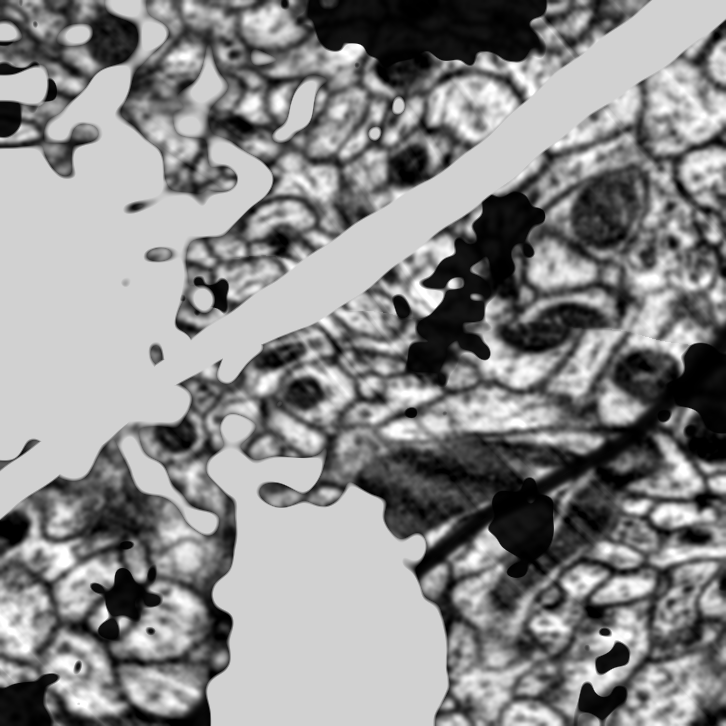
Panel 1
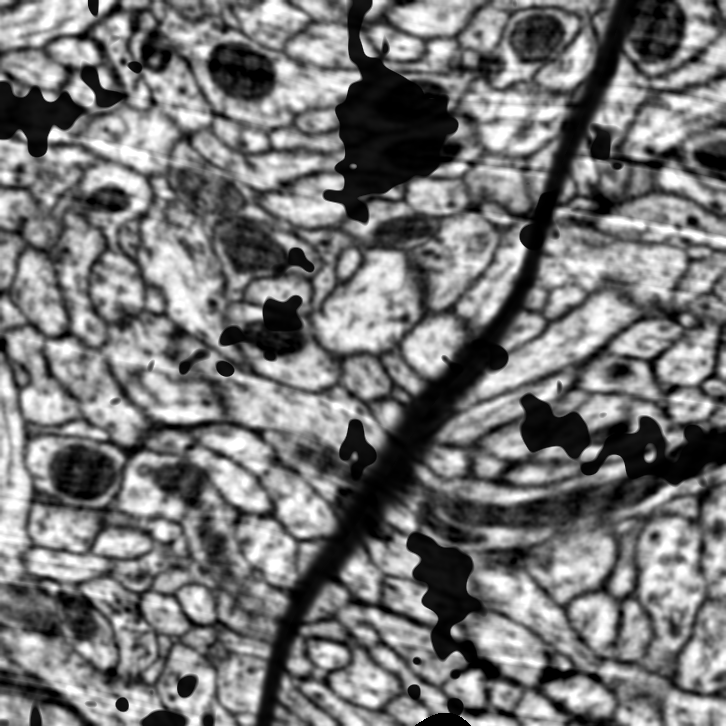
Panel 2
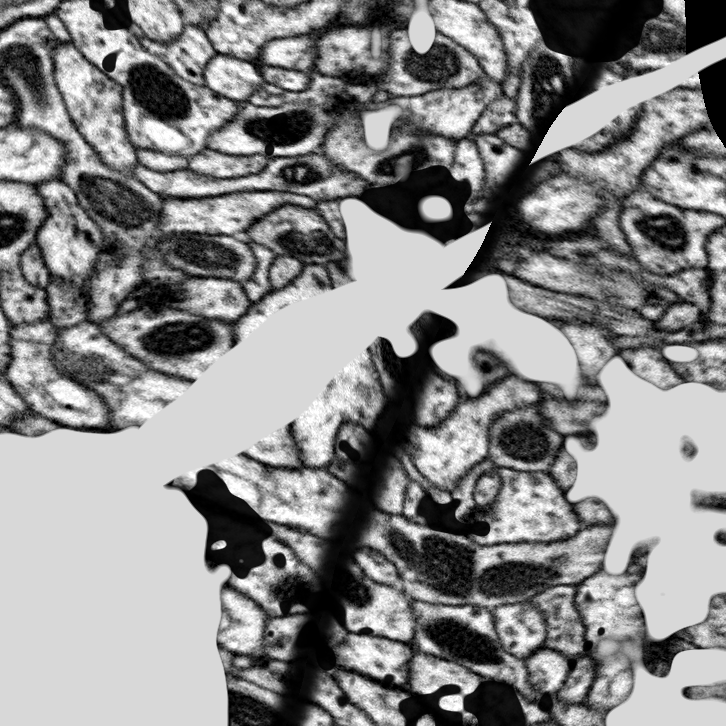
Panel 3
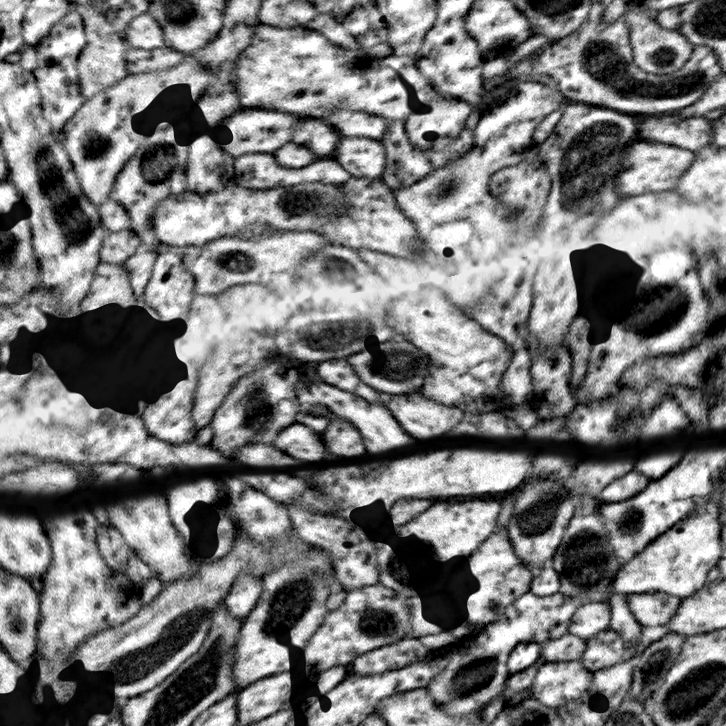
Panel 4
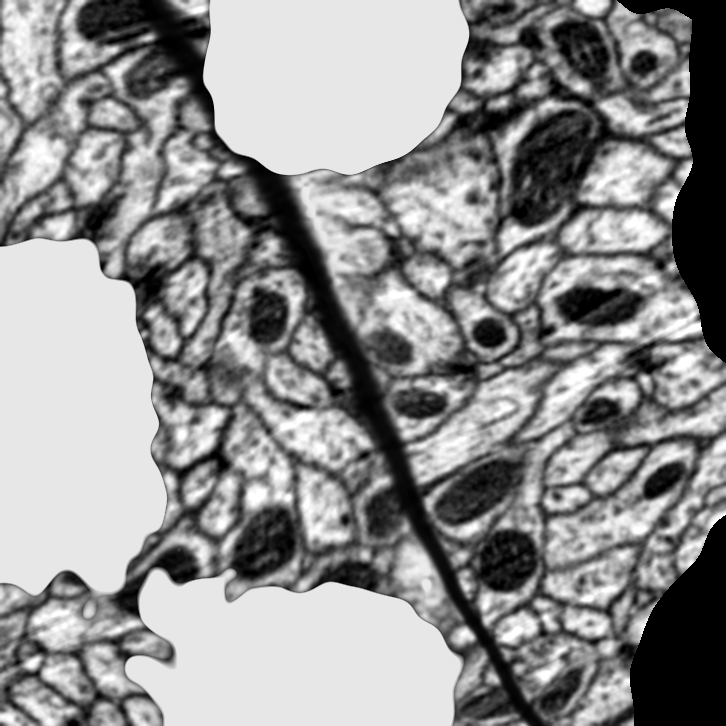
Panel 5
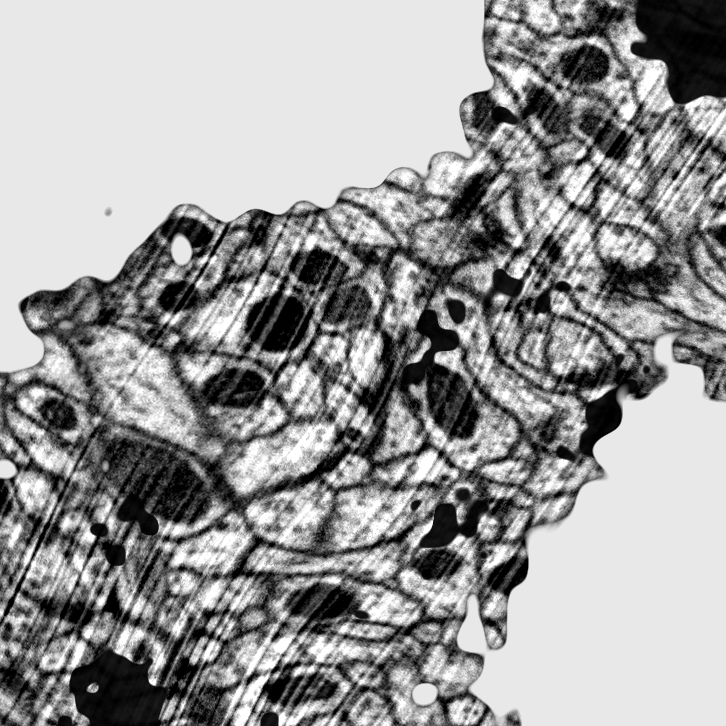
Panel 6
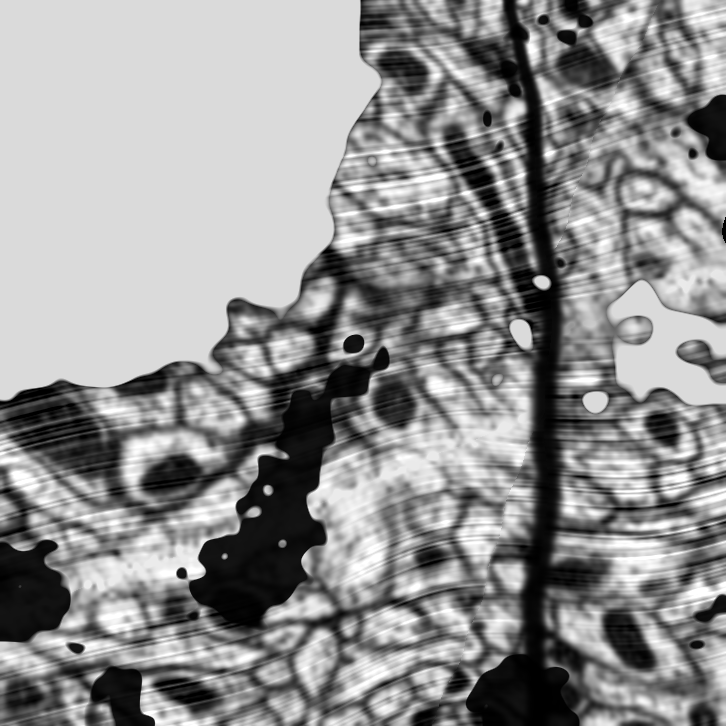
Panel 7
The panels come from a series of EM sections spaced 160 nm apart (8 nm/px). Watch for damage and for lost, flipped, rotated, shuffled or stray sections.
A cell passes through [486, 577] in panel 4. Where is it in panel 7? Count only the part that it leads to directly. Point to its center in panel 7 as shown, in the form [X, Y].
[31, 483]

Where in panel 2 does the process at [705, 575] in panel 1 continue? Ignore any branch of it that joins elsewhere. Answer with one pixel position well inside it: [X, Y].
[138, 647]

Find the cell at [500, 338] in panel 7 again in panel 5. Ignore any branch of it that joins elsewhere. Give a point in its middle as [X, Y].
[163, 336]

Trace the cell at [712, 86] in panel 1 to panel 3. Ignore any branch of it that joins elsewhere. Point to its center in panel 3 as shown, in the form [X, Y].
[11, 153]

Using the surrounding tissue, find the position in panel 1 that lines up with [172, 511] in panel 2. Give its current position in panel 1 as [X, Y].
[638, 486]

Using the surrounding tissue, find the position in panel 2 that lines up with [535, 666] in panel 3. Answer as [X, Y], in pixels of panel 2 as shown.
[578, 629]

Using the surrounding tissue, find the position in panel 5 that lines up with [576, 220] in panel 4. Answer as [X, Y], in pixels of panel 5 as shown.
[509, 226]

